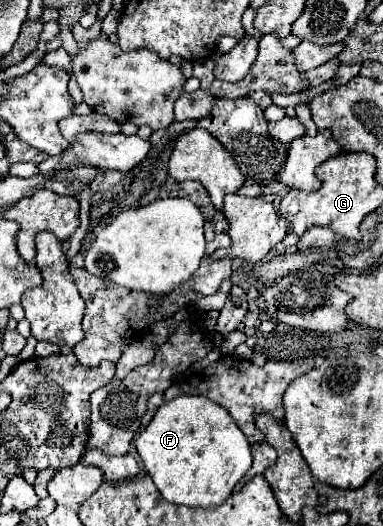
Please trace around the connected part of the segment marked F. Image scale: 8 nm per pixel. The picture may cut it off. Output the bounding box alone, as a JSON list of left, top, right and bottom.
[136,395,252,507]

